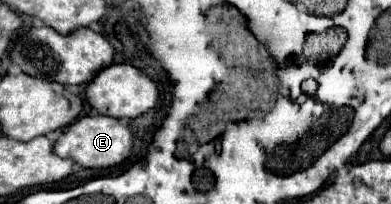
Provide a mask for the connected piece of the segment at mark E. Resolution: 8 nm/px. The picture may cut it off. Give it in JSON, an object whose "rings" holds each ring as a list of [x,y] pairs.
{"rings":[[[88,114],[78,118],[74,124],[66,126],[58,140],[54,142],[54,154],[60,158],[70,158],[84,168],[108,168],[120,164],[132,150],[132,132],[126,124],[116,118]]]}

